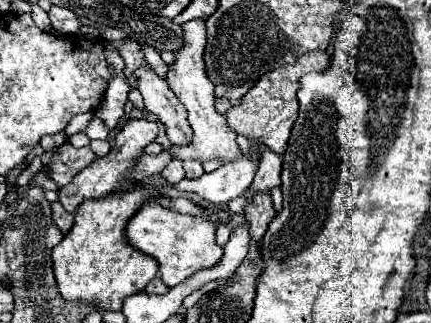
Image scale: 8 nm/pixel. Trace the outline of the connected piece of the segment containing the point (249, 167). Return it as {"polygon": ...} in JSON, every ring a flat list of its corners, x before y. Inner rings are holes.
{"polygon":[[251,141,253,145,253,159,247,159,245,155,241,161,235,161,231,165,223,165,215,169,213,173,205,173,199,179,183,179,175,185,179,191,189,191,201,197,207,203,213,205,227,205,231,199,243,195,247,187,251,185,255,171,257,171,257,157,263,151,263,145]]}

